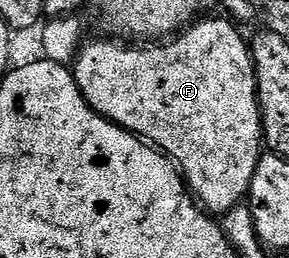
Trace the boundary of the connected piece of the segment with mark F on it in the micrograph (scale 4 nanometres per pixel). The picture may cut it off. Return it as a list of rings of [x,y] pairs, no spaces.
[[[200,18],[198,21],[192,23],[190,27],[178,32],[170,41],[163,41],[158,45],[128,45],[126,42],[120,41],[115,37],[95,39],[91,44],[88,42],[80,50],[73,63],[73,74],[75,83],[81,89],[85,101],[97,114],[103,119],[108,119],[111,123],[116,123],[118,127],[124,127],[132,135],[138,135],[140,139],[162,151],[168,159],[177,164],[190,194],[194,196],[199,206],[212,216],[221,217],[229,209],[233,209],[238,203],[242,203],[248,198],[251,190],[251,182],[253,181],[253,173],[257,169],[259,157],[264,150],[265,144],[263,142],[263,118],[259,112],[257,77],[255,76],[255,66],[253,65],[253,57],[251,56],[251,48],[248,40],[246,38],[243,40],[243,35],[239,32],[242,30],[230,18],[211,18]]]

